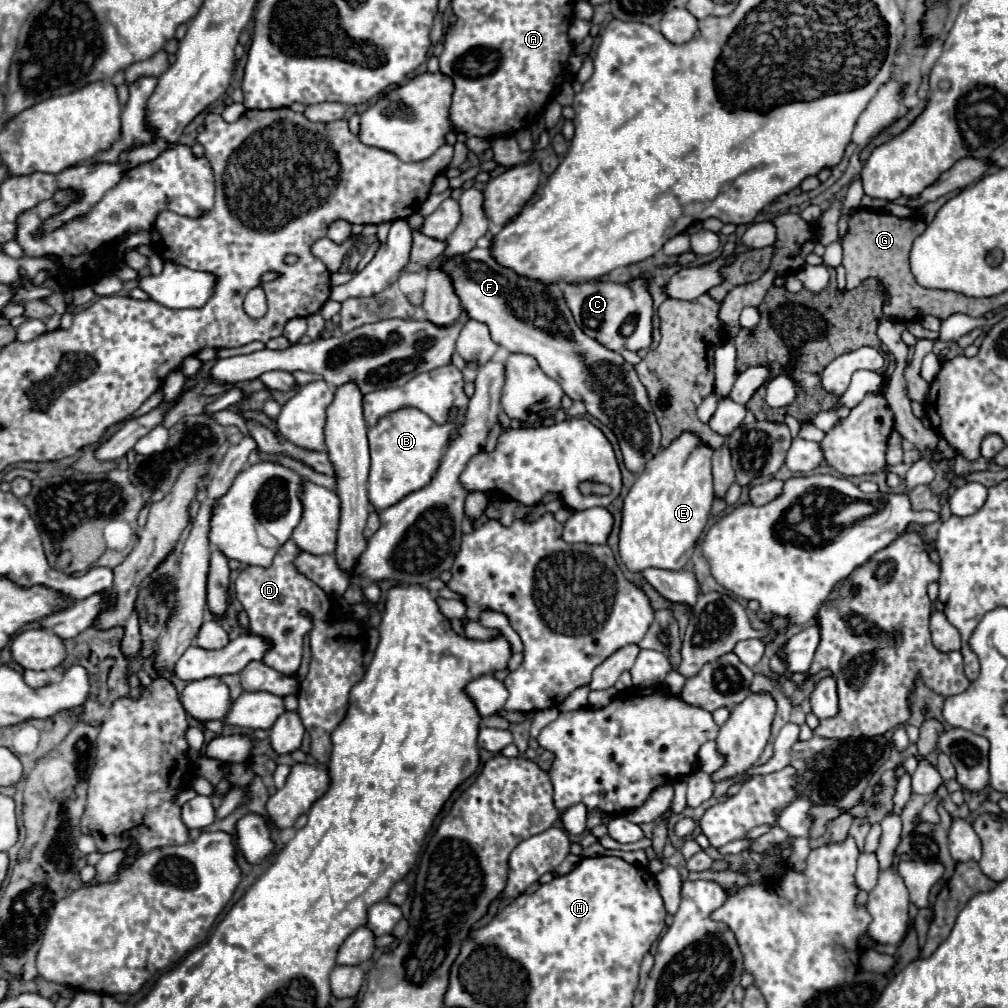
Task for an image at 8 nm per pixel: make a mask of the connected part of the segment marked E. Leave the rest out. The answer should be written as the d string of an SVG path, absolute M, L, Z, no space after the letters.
M682 432L638 474L622 508L620 558L628 570L682 570L686 566L714 502L712 454L714 450L704 444L698 434Z

